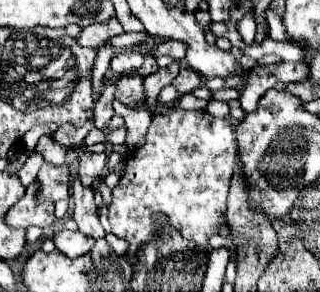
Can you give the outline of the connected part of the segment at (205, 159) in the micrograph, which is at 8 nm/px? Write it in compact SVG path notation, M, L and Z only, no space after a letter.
M169 111L167 115L153 117L145 145L127 155L125 171L117 187L113 189L113 199L109 205L111 233L129 243L127 259L135 261L137 245L157 239L153 213L165 213L169 217L169 223L177 227L185 239L191 239L197 249L211 251L207 239L211 235L219 235L219 225L225 223L223 213L227 209L227 191L235 161L235 131L225 119L215 119L207 111Z

